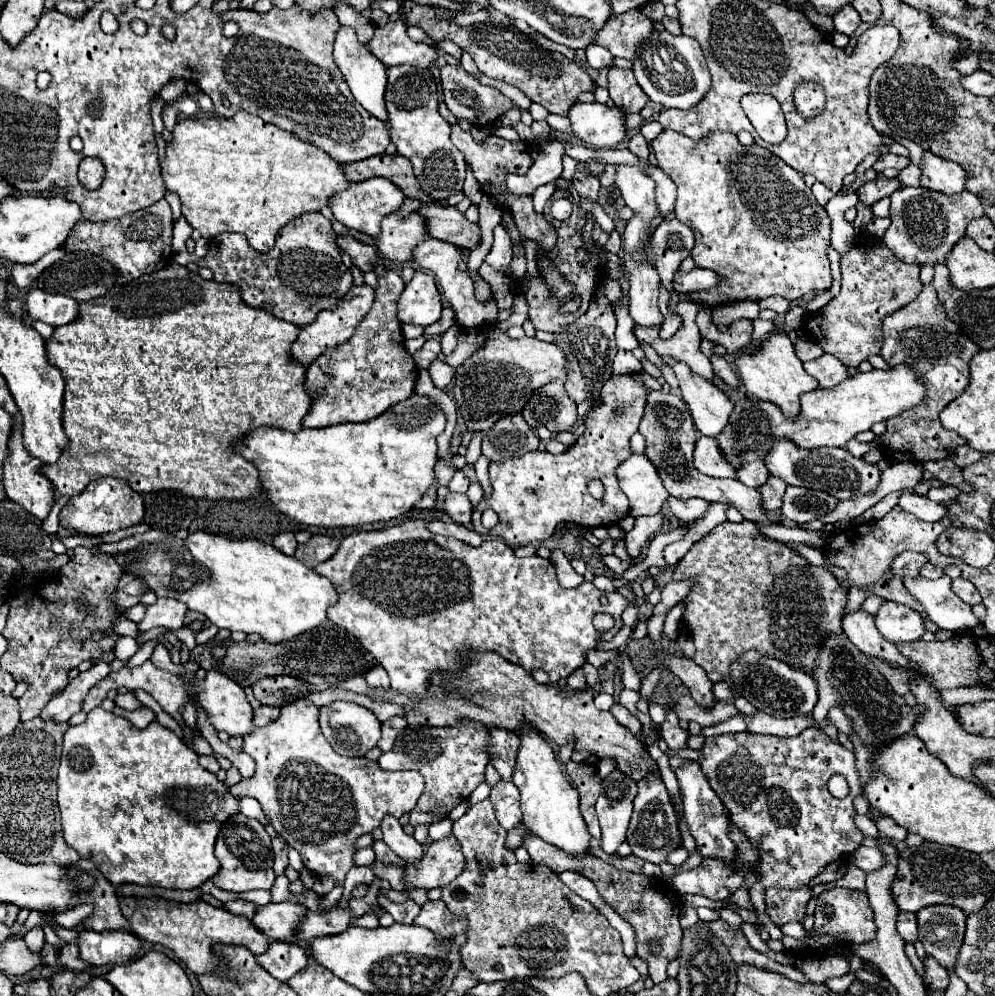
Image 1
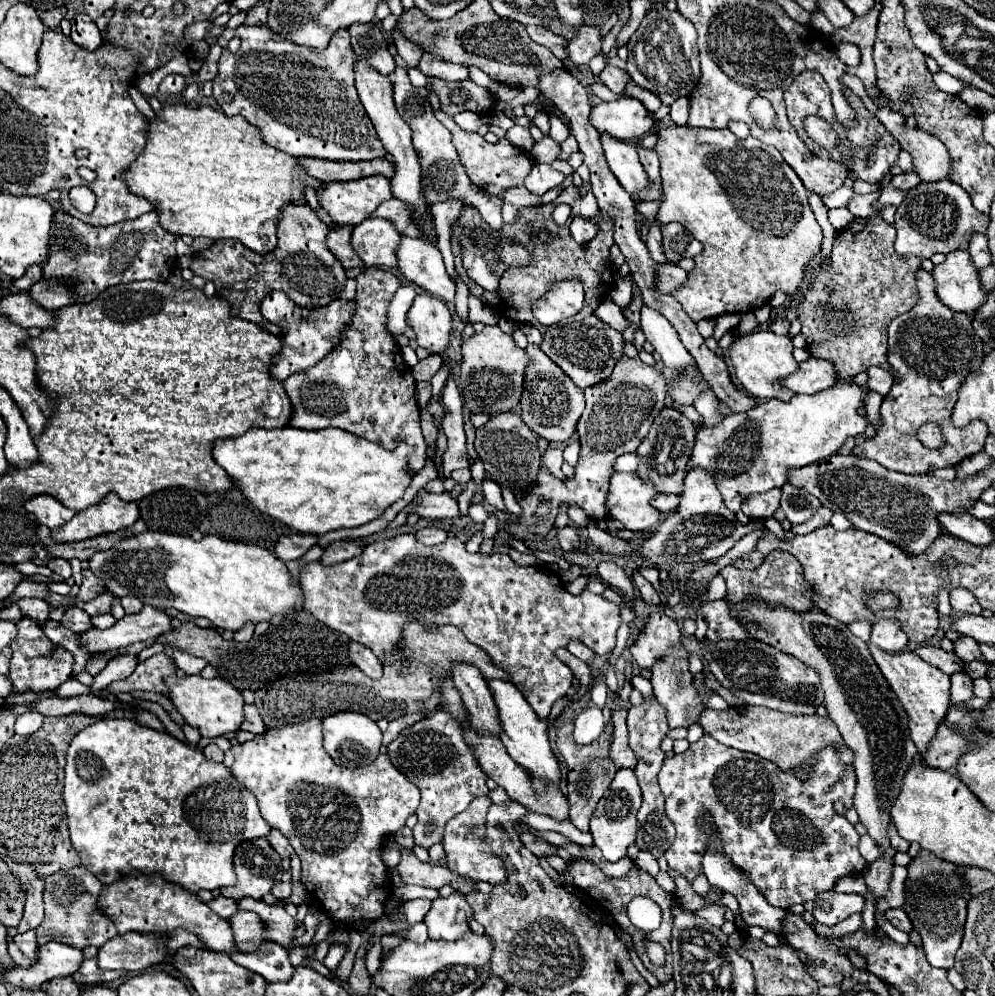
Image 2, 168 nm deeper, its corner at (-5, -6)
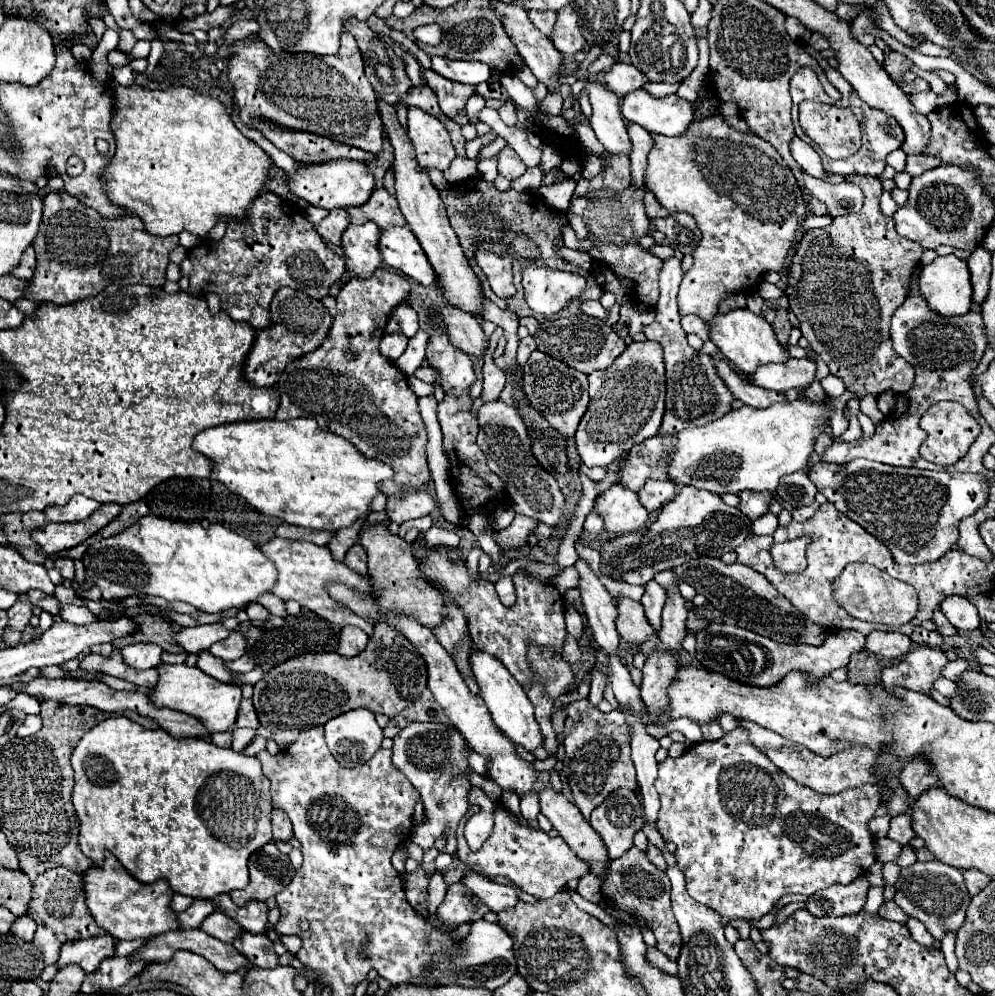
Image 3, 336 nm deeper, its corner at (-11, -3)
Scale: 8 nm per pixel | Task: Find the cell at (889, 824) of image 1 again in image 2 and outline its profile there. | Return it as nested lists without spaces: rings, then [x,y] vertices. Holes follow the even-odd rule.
[[[890,823],[890,827],[888,827],[888,837],[890,837],[890,843],[892,843],[892,847],[894,847],[896,851],[902,851],[902,853],[906,853],[906,851],[908,851],[910,843],[898,835],[898,831],[896,831],[894,823]]]

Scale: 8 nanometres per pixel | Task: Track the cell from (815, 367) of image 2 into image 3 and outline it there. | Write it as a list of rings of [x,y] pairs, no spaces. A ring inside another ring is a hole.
[[[788,358],[786,362],[780,364],[764,364],[760,366],[754,376],[742,374],[750,384],[766,388],[766,390],[776,390],[776,392],[786,392],[790,388],[804,388],[814,382],[816,378],[816,364],[808,358],[796,360]]]

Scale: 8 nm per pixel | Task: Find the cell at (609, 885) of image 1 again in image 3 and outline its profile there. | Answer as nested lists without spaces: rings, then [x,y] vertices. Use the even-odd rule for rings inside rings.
[[[632,848],[628,854],[624,854],[618,860],[610,862],[608,878],[602,880],[602,896],[614,904],[616,908],[624,912],[638,912],[642,918],[648,920],[658,944],[656,948],[670,956],[672,960],[677,960],[680,956],[680,928],[672,914],[670,908],[670,880],[666,872],[658,870],[646,854],[638,848]]]

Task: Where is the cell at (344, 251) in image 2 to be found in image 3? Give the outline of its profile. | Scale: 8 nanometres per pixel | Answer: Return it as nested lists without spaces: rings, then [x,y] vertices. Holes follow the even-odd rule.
[[[334,208],[334,210],[330,210],[330,214],[328,214],[322,222],[318,222],[314,228],[316,228],[316,232],[322,236],[322,240],[326,242],[328,248],[332,248],[338,256],[344,256],[344,250],[342,250],[342,246],[340,246],[340,236],[342,236],[342,232],[344,232],[344,228],[346,228],[348,224],[350,224],[350,220],[348,220],[346,210],[344,210],[344,208]]]

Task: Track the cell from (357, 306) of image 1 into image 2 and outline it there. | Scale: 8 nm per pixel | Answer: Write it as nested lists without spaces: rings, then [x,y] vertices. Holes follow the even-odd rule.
[[[272,291],[262,301],[260,311],[266,319],[270,319],[272,323],[282,327],[284,347],[282,347],[280,355],[276,355],[272,359],[270,373],[278,381],[284,381],[290,375],[306,371],[308,367],[314,367],[316,363],[320,363],[336,347],[336,343],[342,341],[342,331],[346,331],[346,327],[350,325],[352,313],[354,313],[354,301],[336,299],[326,307],[318,307],[318,309],[308,311],[308,309],[296,307],[282,291]]]

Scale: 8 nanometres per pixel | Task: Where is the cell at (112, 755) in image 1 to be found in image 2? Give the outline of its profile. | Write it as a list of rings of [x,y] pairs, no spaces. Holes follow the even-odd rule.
[[[98,719],[96,723],[92,723],[86,729],[82,729],[70,741],[68,757],[66,757],[64,803],[66,803],[66,813],[68,813],[68,829],[70,829],[72,847],[78,851],[78,855],[82,859],[82,865],[106,885],[126,877],[134,869],[138,869],[138,871],[142,871],[146,875],[160,873],[166,881],[178,883],[178,885],[186,887],[192,893],[196,893],[200,889],[214,891],[214,889],[220,889],[220,887],[226,887],[226,885],[234,885],[236,883],[236,873],[234,873],[234,867],[232,867],[232,855],[234,855],[236,845],[246,841],[246,839],[266,837],[266,825],[268,825],[262,819],[262,815],[260,815],[256,797],[246,787],[244,787],[244,801],[242,801],[242,785],[230,775],[228,767],[224,767],[222,763],[210,763],[210,761],[206,761],[202,751],[180,743],[178,739],[174,739],[168,733],[160,733],[160,731],[150,729],[150,727],[142,727],[136,721],[132,721],[132,719]]]

